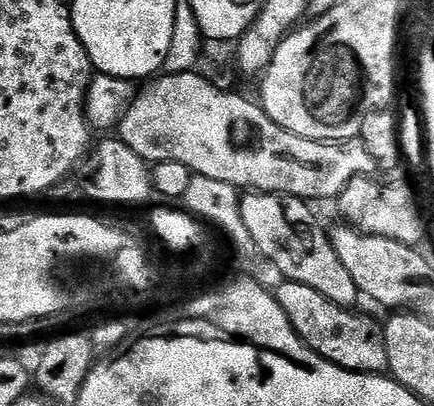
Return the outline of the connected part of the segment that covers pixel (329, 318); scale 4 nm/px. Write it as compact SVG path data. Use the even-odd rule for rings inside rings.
M284 279L283 284L273 288L275 301L281 306L281 310L291 323L291 329L303 339L308 348L312 348L321 358L325 358L336 368L343 368L348 374L383 374L387 372L387 351L385 350L385 334L383 324L375 321L373 317L366 316L360 310L342 308L329 298L317 294L313 286L305 286L296 280Z

